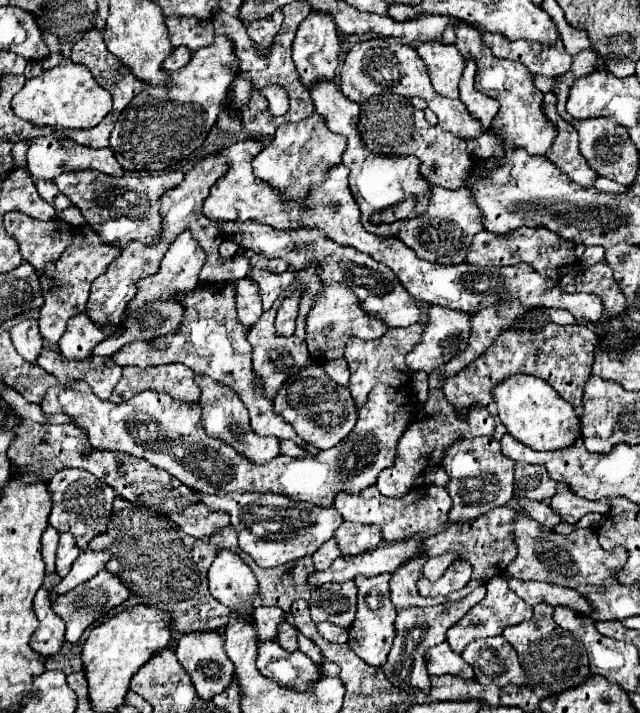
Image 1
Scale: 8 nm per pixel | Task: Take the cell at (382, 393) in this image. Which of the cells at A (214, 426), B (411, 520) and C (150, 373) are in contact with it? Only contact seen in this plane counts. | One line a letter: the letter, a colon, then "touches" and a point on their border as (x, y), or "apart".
A: touches (228, 443)
B: touches (352, 493)
C: touches (154, 391)

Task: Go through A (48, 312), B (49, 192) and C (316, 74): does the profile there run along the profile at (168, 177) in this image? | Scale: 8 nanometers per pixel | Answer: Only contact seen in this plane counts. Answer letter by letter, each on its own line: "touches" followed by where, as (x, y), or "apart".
A: touches (108, 243)
B: touches (55, 185)
C: apart

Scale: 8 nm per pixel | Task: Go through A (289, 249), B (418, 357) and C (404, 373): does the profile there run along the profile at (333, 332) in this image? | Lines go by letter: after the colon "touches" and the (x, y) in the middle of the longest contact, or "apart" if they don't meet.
A: touches (359, 301)
B: apart
C: touches (362, 339)

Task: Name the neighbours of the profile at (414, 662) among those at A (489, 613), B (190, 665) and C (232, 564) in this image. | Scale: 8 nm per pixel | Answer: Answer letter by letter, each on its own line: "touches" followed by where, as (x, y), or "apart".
A: touches (465, 612)
B: apart
C: apart

